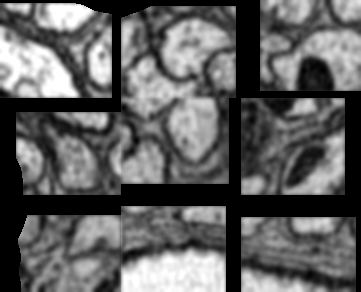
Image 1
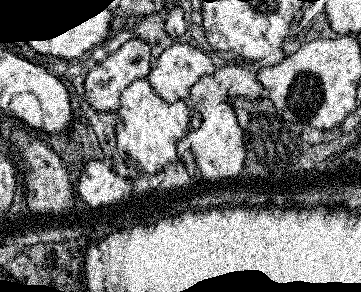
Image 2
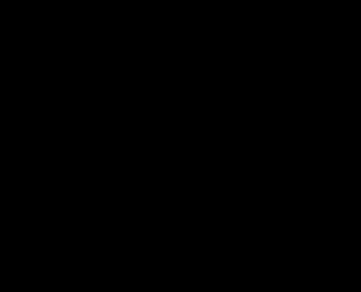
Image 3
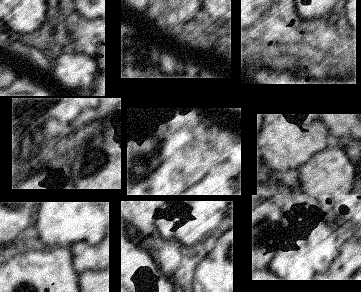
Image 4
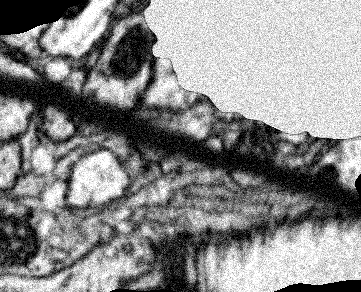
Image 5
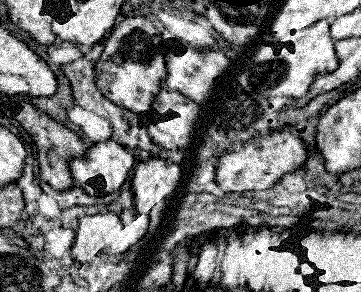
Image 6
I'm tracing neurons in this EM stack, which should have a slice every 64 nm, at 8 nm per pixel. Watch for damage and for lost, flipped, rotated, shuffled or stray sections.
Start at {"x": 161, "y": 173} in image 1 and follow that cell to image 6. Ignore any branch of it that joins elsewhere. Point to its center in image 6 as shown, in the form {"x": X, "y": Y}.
{"x": 157, "y": 183}

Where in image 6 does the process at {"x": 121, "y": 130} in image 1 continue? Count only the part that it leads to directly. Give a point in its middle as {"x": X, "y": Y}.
{"x": 107, "y": 166}

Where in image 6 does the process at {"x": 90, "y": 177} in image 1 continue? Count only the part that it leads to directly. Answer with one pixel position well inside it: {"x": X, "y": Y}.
{"x": 56, "y": 141}

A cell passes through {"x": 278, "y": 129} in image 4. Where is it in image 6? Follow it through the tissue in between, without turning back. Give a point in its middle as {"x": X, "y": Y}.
{"x": 179, "y": 123}

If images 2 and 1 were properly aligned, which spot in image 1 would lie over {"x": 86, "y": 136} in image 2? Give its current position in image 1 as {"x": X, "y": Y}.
{"x": 114, "y": 125}

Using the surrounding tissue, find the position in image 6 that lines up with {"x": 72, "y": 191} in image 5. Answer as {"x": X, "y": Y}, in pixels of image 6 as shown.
{"x": 75, "y": 244}

